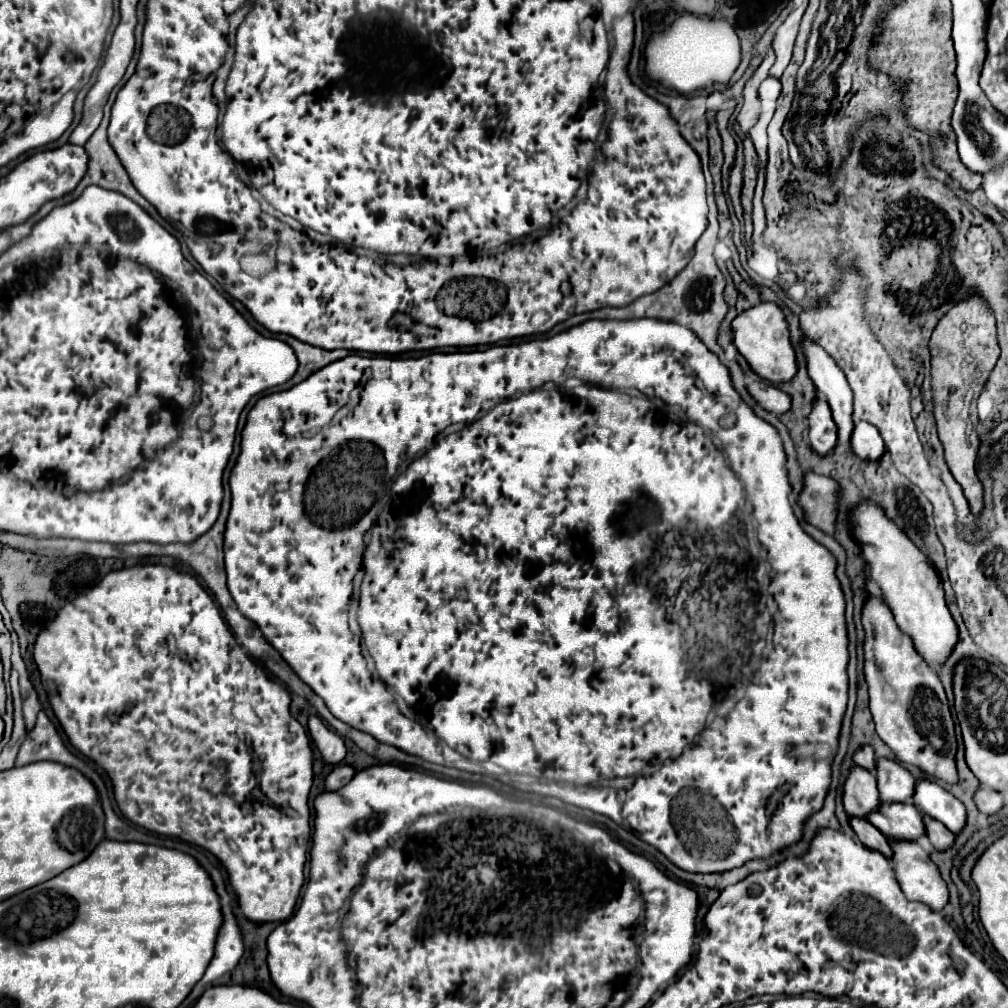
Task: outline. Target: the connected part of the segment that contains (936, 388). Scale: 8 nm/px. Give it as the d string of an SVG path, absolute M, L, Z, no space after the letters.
M974 294L970 300L956 304L936 326L930 340L932 354L932 392L934 392L934 416L938 426L940 442L946 450L946 462L956 478L956 482L964 488L964 496L970 502L970 510L980 514L982 510L982 484L976 476L974 460L980 446L976 426L978 412L976 400L984 390L984 384L996 366L1000 356L1000 346L996 342L996 320L984 298Z

